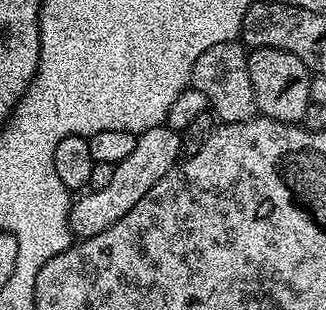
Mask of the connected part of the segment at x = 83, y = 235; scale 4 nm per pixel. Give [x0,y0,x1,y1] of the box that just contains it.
[68,125,182,240]

